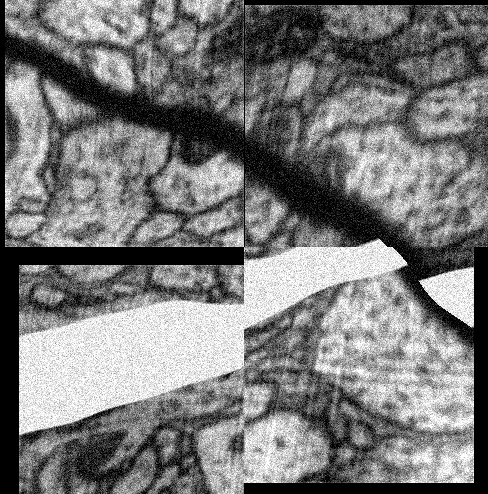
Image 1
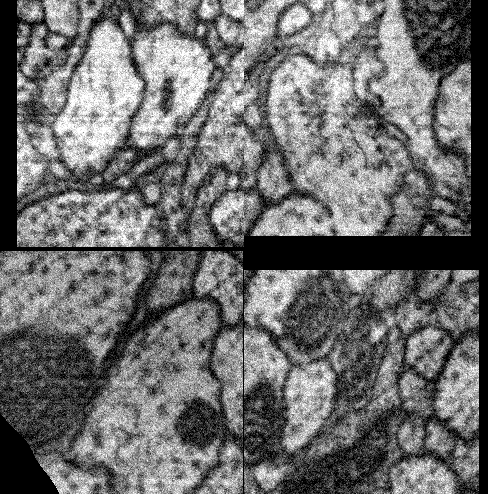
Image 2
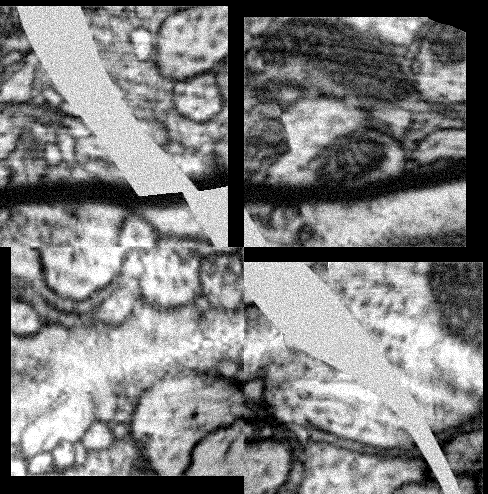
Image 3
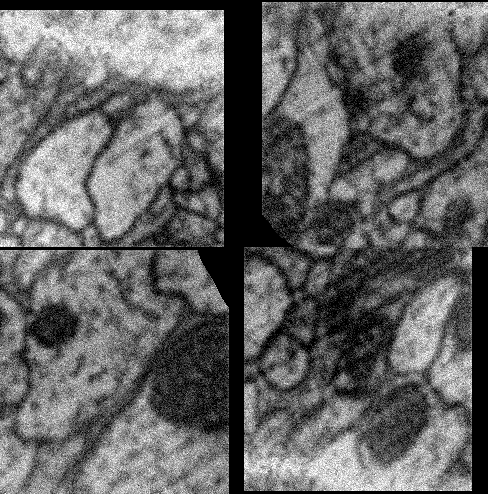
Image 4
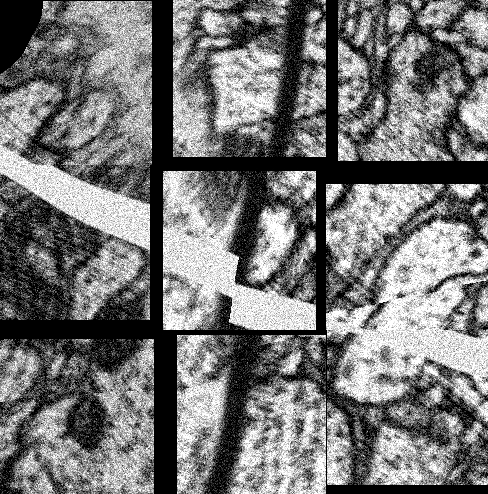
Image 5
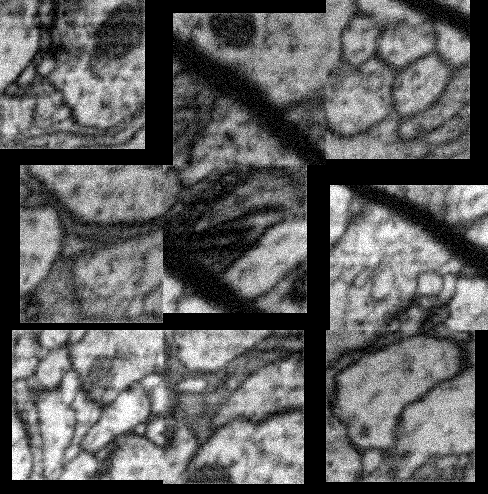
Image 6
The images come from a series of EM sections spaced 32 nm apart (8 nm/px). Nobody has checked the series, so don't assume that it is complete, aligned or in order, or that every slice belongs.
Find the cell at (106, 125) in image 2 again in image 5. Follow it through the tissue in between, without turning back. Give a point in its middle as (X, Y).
(384, 358)

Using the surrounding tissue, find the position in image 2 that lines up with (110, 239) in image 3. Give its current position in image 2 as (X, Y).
(287, 167)

